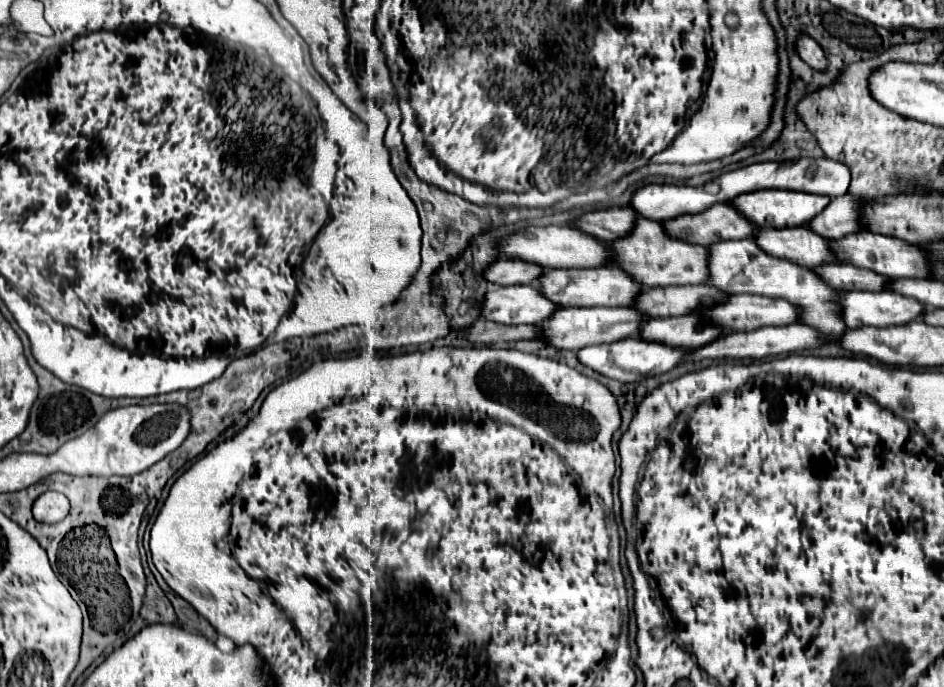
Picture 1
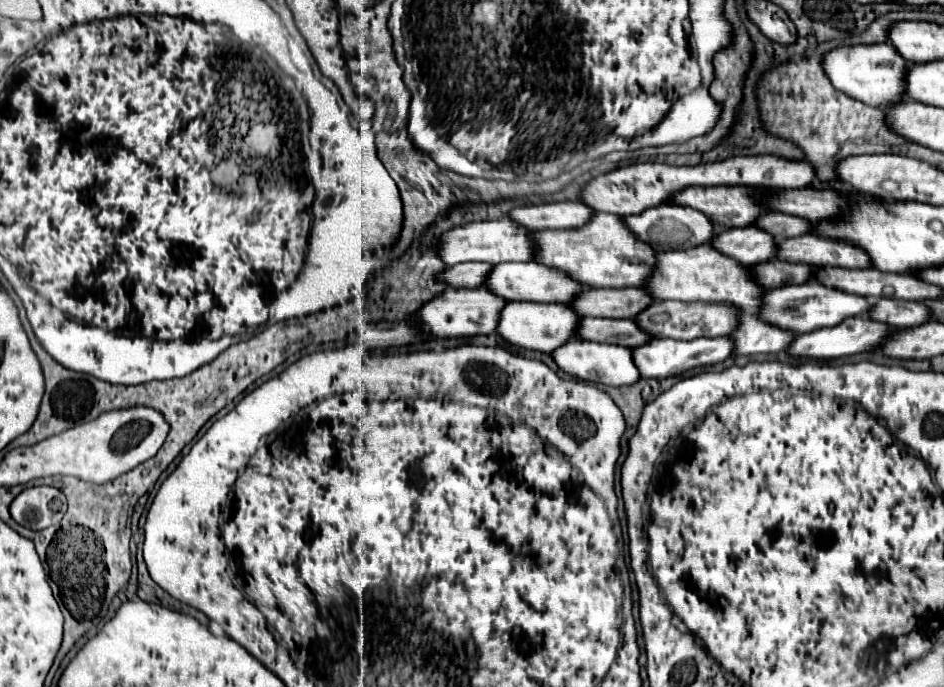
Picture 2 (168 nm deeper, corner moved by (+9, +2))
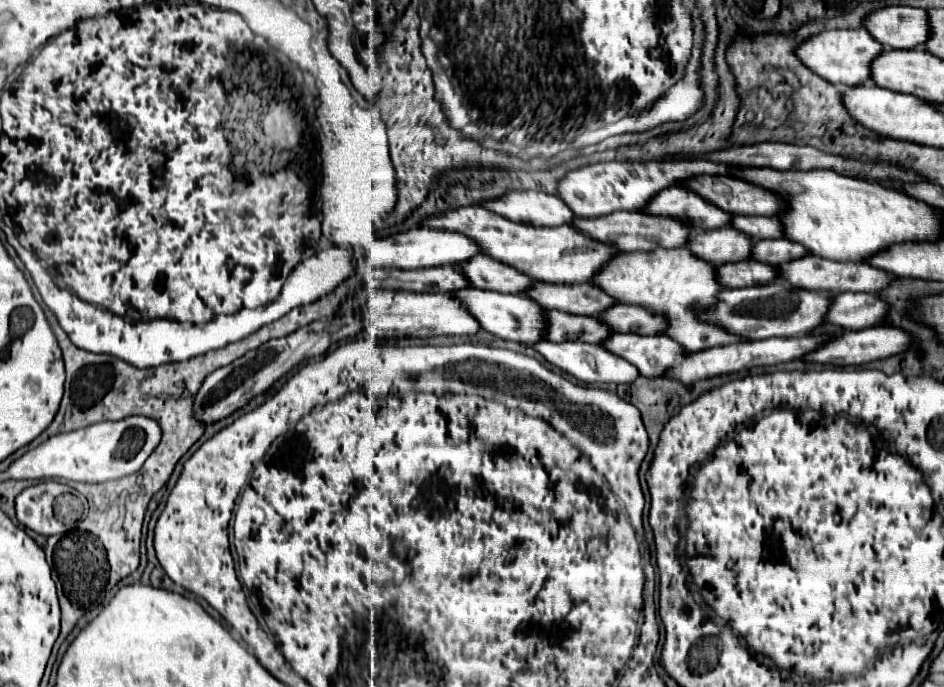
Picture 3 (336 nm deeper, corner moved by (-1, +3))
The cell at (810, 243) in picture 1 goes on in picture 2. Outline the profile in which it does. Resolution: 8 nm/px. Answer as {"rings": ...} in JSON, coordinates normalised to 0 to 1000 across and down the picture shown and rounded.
{"rings":[[[800,328],[766,336],[753,351],[753,357],[760,357],[762,365],[768,365],[768,371],[793,386],[804,386],[823,374],[821,345]]]}

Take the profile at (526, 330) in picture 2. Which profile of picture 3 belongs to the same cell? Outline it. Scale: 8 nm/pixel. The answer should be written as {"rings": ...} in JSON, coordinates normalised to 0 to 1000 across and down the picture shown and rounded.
{"rings":[[[501,416],[497,419],[488,419],[478,425],[478,431],[482,437],[488,440],[488,445],[507,469],[507,475],[512,480],[516,480],[518,486],[533,492],[533,495],[543,495],[550,501],[567,501],[571,495],[575,495],[575,480],[579,475],[577,463],[575,463],[575,448],[567,440],[563,440],[556,431],[550,428],[529,428],[522,422],[503,422]]]}

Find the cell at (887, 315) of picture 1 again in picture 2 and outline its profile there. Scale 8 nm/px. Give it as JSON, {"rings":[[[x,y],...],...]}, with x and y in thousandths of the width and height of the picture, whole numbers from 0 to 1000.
{"rings":[[[857,409],[851,415],[832,415],[823,421],[815,421],[815,429],[810,432],[808,459],[815,464],[815,470],[823,470],[823,476],[834,476],[844,485],[859,485],[872,476],[882,476],[897,461],[914,461],[921,459],[923,441],[918,432],[895,426],[885,418],[874,418],[865,409]]]}

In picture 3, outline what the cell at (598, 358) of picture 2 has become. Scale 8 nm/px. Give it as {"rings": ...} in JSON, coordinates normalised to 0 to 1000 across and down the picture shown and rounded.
{"rings":[[[573,495],[569,501],[563,501],[563,507],[569,509],[582,530],[586,530],[592,539],[609,547],[615,556],[651,556],[651,559],[664,559],[664,556],[671,556],[677,547],[677,539],[671,530],[666,530],[660,521],[651,521],[651,515],[643,512],[635,501],[618,501],[618,498],[588,501],[588,498]]]}

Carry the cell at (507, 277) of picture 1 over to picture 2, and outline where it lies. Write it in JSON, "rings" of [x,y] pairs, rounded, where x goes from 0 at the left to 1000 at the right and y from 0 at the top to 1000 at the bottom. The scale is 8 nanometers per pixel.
{"rings":[[[484,383],[467,400],[476,412],[476,418],[495,418],[495,421],[505,421],[514,418],[514,406],[518,406],[518,394],[522,394],[520,383]]]}

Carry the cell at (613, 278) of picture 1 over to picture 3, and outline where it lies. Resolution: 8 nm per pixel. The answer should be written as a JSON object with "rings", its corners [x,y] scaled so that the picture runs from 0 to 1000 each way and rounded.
{"rings":[[[512,370],[501,373],[493,381],[484,384],[497,413],[501,419],[510,422],[524,422],[533,428],[552,428],[563,416],[565,408],[560,408],[556,399],[550,399],[541,387],[533,387],[531,381],[524,381],[522,376],[516,376]]]}

